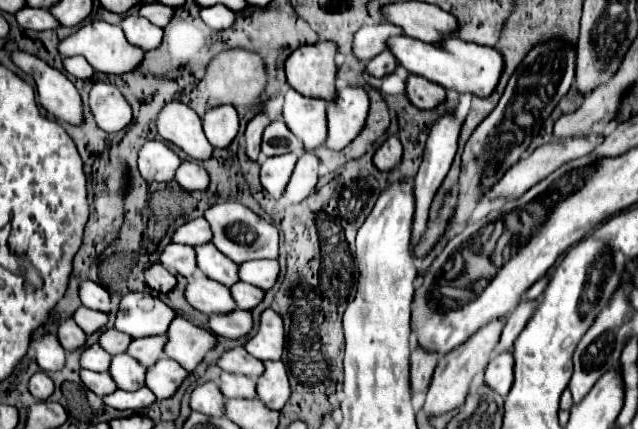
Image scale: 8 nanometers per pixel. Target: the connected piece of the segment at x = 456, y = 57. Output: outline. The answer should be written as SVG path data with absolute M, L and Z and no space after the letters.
M392 36L386 40L386 50L396 58L398 66L404 66L410 74L422 76L430 82L436 82L444 88L452 88L456 92L472 92L476 96L488 96L498 84L500 72L504 68L500 52L490 46L468 44L454 36L446 36L442 42L428 44L410 36Z

